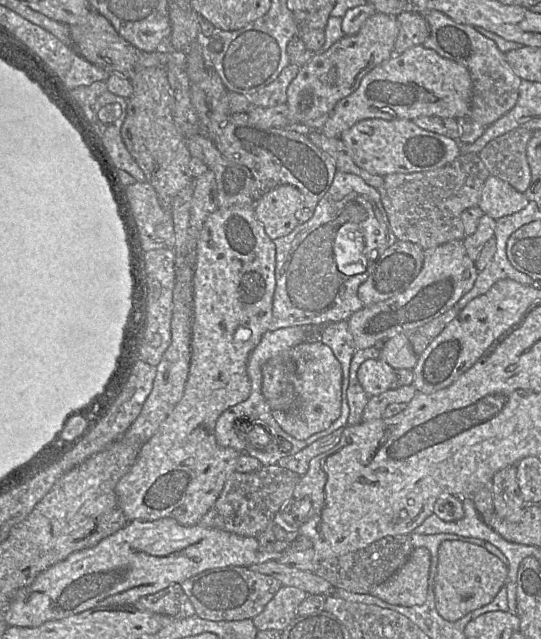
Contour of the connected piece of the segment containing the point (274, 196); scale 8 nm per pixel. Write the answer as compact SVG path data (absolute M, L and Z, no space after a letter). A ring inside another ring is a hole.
M284 184L270 190L254 204L255 216L271 240L288 235L298 226L296 213L302 199L296 187Z

